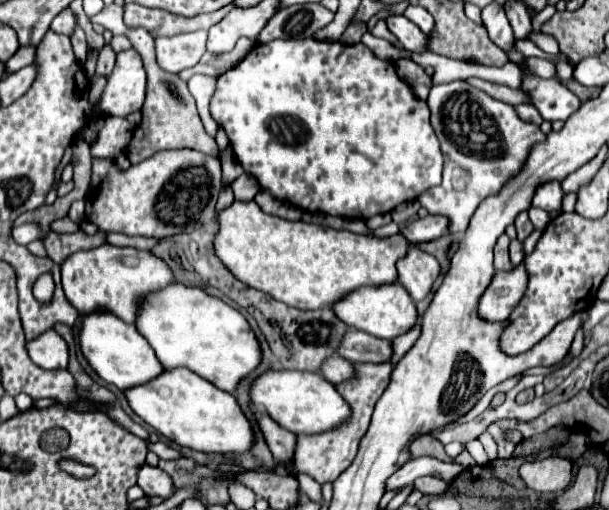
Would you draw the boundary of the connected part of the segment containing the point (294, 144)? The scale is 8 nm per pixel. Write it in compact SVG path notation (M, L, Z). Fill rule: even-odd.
M289 38L289 40L273 40L267 44L257 44L251 52L231 70L219 76L217 90L211 98L211 116L221 130L225 130L231 150L243 170L257 178L259 186L271 192L275 198L285 200L297 208L307 212L321 212L331 216L345 216L345 218L359 218L367 220L375 214L387 214L403 202L417 200L419 194L425 190L439 186L441 170L443 170L443 154L439 148L439 140L429 124L429 108L427 102L419 100L411 86L397 76L395 64L387 60L379 60L363 42L359 44L341 44L341 42L319 42L315 38Z

